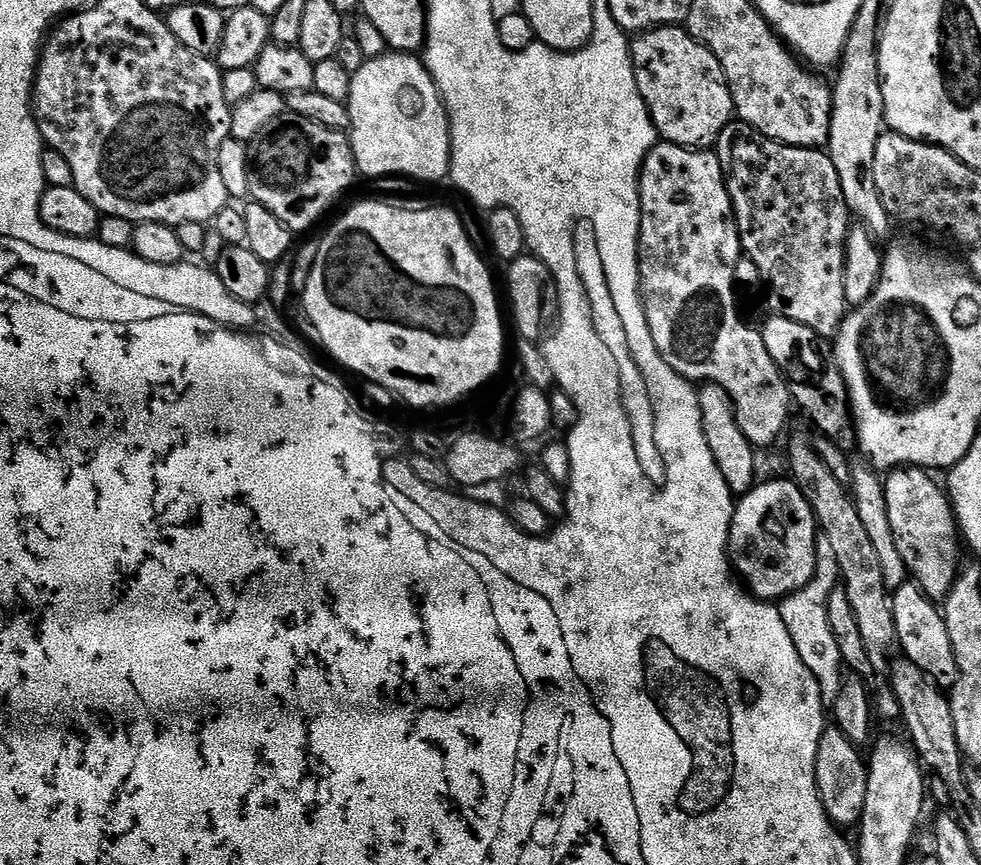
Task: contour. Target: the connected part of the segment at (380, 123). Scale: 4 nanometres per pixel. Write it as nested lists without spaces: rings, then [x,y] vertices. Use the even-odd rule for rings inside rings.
[[[389,50],[373,60],[365,59],[362,70],[352,73],[346,105],[352,153],[361,177],[409,176],[412,180],[440,180],[449,175],[452,166],[452,131],[448,125],[448,111],[419,55]]]

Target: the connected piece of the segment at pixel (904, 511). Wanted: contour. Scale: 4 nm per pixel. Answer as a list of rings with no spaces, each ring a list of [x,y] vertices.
[[[911,466],[889,471],[884,480],[886,510],[890,510],[890,530],[894,530],[894,543],[902,554],[902,562],[906,562],[909,577],[920,585],[921,590],[931,600],[943,602],[950,594],[950,590],[956,581],[956,575],[960,573],[962,567],[962,559],[960,560],[962,537],[956,522],[956,514],[952,511],[952,501],[949,500],[947,491],[941,485],[939,488],[928,476],[931,475],[925,469]]]

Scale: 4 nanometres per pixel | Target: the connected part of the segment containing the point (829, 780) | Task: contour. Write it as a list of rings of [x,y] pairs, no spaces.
[[[837,726],[825,727],[822,738],[818,742],[818,758],[816,759],[816,785],[822,806],[829,820],[841,829],[859,825],[862,810],[866,806],[866,782],[868,781],[868,765],[865,757],[860,757],[861,749]]]

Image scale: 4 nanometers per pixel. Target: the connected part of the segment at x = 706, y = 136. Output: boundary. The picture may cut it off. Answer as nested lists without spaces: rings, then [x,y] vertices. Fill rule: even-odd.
[[[687,27],[652,28],[631,37],[632,65],[636,71],[638,90],[648,107],[650,118],[657,133],[667,143],[683,148],[708,150],[720,139],[722,130],[733,123],[734,109],[732,95],[728,89],[728,79],[718,62],[718,58],[702,42],[695,40]]]

